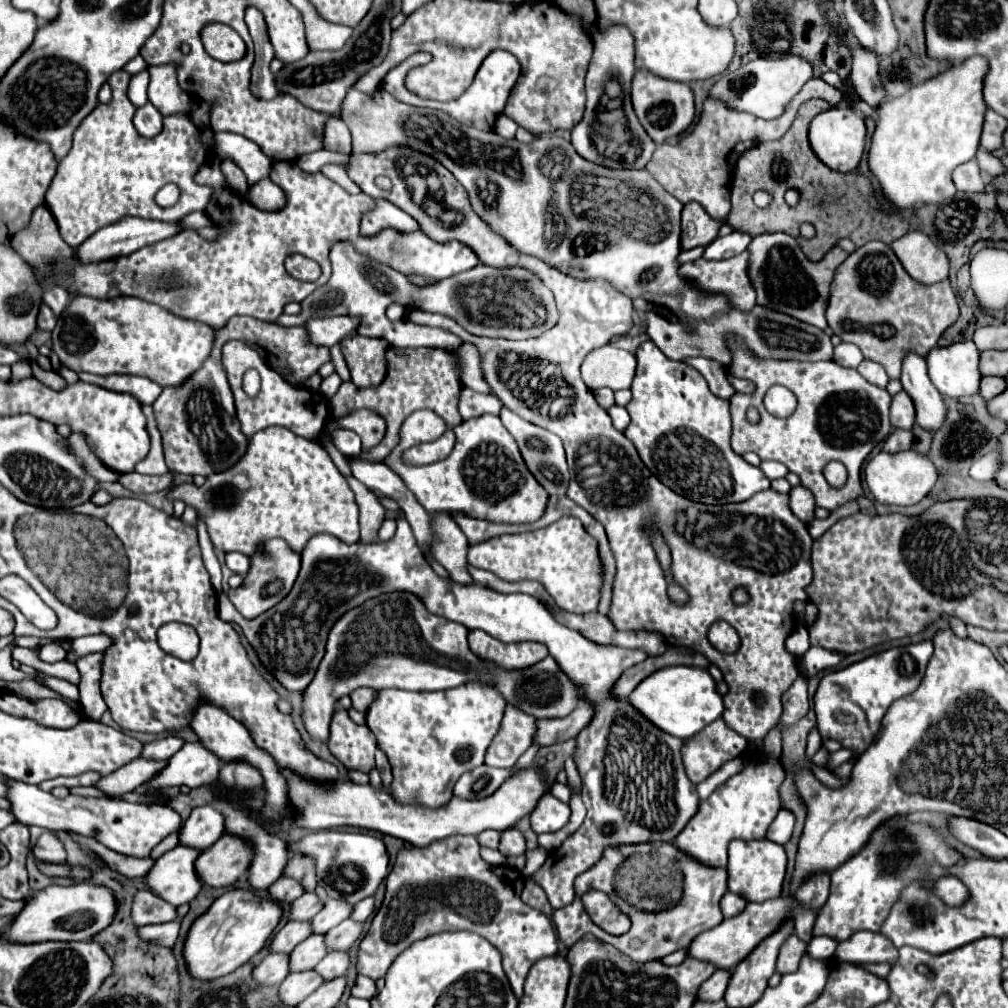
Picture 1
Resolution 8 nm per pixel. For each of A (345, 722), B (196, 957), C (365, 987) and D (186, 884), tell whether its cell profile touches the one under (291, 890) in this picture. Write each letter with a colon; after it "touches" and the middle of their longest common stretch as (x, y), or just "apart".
A: apart
B: touches (272, 899)
C: apart
D: apart

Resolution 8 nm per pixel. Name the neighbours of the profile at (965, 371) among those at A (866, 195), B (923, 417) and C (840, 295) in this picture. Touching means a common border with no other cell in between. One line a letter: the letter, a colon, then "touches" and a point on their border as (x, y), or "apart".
A: apart
B: touches (930, 378)
C: touches (929, 350)

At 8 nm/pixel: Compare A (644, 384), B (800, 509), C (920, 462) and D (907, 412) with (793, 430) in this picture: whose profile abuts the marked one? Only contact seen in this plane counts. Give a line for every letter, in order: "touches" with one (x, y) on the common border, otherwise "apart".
A: touches (731, 430)
B: touches (811, 492)
C: touches (862, 470)
D: touches (888, 413)

